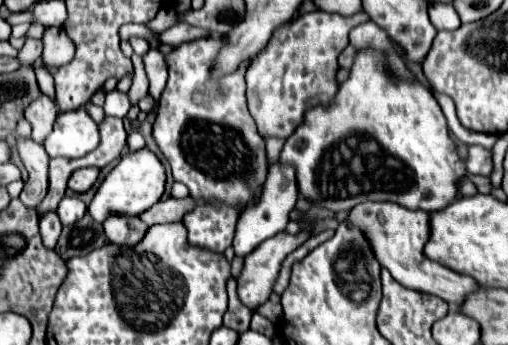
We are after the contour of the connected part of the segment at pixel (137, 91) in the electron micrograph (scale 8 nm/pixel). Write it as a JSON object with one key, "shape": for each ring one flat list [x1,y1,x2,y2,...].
{"shape":[[133,54,131,60,134,68,134,76,128,94,131,104,136,105,140,99,148,94,149,82,145,74,142,57]]}

